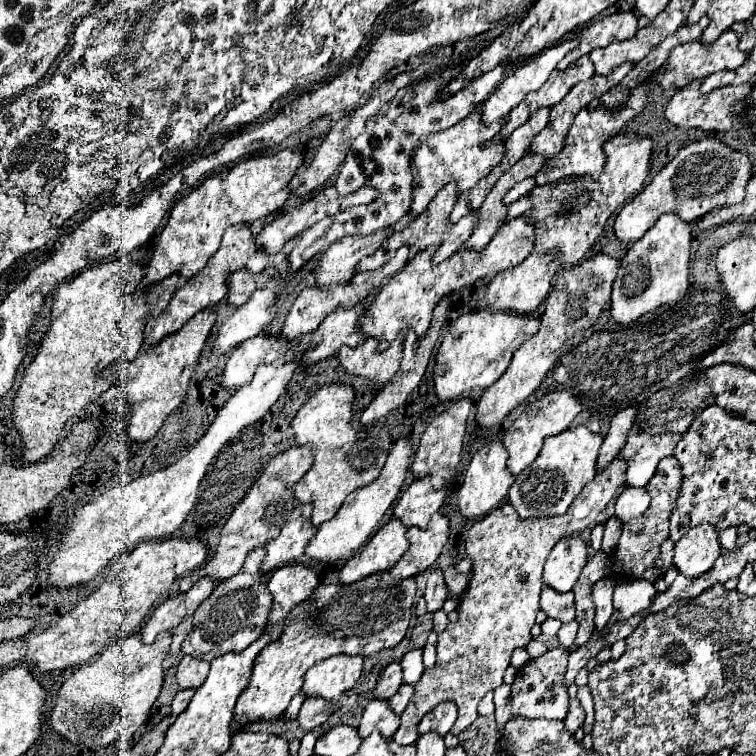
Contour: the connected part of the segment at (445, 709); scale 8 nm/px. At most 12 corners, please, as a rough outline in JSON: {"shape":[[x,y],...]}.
{"shape":[[439,703],[419,723],[419,735],[449,733],[457,719],[455,703]]}

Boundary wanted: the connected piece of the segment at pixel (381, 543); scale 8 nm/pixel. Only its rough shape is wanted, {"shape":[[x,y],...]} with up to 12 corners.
{"shape":[[391,519],[343,565],[341,583],[389,571],[409,547]]}

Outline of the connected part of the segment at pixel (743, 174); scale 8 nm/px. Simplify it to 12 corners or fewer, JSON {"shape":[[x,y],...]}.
{"shape":[[683,147],[615,217],[633,245],[663,213],[687,223],[739,203],[747,155]]}

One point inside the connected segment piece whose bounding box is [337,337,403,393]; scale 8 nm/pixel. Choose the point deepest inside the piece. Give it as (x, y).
(378, 369)

